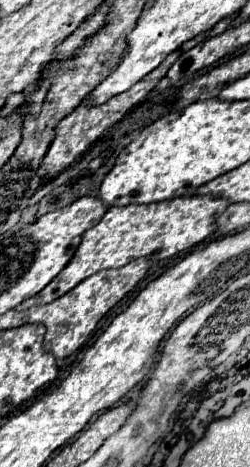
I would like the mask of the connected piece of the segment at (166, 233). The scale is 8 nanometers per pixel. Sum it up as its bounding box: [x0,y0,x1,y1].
[18,196,230,310]

